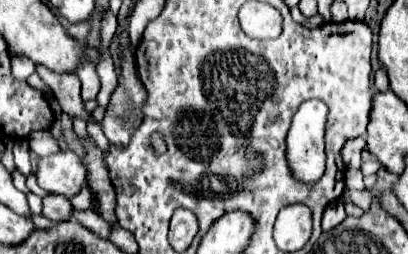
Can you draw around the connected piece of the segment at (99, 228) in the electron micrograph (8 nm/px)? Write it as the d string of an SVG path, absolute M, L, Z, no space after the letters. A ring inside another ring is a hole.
M74 210L74 218L88 230L92 230L94 234L98 234L100 238L108 238L110 236L110 224L98 216L96 212L92 210L86 210L86 212L80 212L80 210Z

